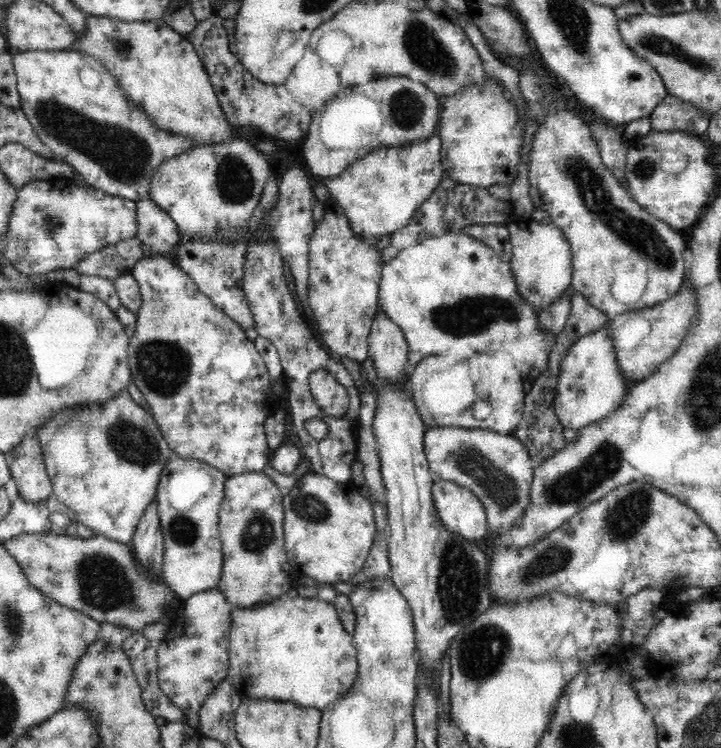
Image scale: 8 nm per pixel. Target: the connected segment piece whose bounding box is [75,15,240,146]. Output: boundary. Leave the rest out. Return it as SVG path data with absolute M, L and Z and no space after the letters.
M88 15L87 29L75 43L78 43L78 50L100 61L116 78L128 99L139 104L160 128L176 135L180 133L197 146L239 138L236 126L225 119L194 45L186 36L166 25L162 18L124 22Z

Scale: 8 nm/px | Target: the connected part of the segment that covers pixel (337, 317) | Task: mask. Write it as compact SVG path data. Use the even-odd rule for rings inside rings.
M330 198L325 204L325 215L316 222L316 228L308 242L308 303L318 325L320 339L335 357L345 356L362 366L367 365L371 324L379 307L379 282L384 266L381 263L381 252L386 241L387 239L376 242L358 240L344 211Z

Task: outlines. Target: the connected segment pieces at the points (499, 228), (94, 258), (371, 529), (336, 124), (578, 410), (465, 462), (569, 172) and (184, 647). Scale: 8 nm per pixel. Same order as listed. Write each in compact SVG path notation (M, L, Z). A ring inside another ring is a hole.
M477 224L464 228L462 232L468 236L481 240L502 258L504 262L511 262L513 246L507 224Z
M134 237L88 254L76 263L76 270L80 274L101 276L114 281L118 276L131 271L142 258L141 242Z
M308 472L284 496L283 504L285 549L296 575L309 575L318 583L337 583L350 580L362 570L374 542L376 526L373 506L361 496L360 489L353 482L338 483L322 474Z
M406 77L378 79L344 89L335 93L324 108L313 114L308 136L302 144L304 166L317 179L340 176L374 150L404 146L406 142L430 138L437 132L441 109L440 100L433 92L421 82ZM375 106L380 106L382 116L382 128L378 134L374 128L360 124L360 116L374 113Z
M606 326L577 340L562 360L555 393L555 413L564 428L580 432L589 425L608 418L623 406L630 384L620 371L612 337L608 335Z
M444 426L444 428L427 428L427 432L424 436L424 446L425 448L425 456L428 459L430 470L434 472L438 472L440 474L440 478L442 480L447 480L448 482L455 482L468 490L474 492L474 495L480 499L480 503L484 505L485 513L487 514L487 532L491 532L492 534L496 534L496 536L500 537L504 532L508 532L520 518L522 518L522 514L524 514L524 510L530 505L531 498L531 486L533 482L533 472L534 466L532 466L532 461L528 452L528 447L522 443L518 438L515 438L514 435L508 434L499 434L494 430L490 429L474 429L474 428L464 428L460 426Z
M556 95L542 97L541 102L545 117L538 123L529 155L529 195L535 208L548 212L551 222L564 231L564 236L570 243L573 264L571 290L582 294L592 306L601 310L609 321L624 312L653 307L668 300L676 294L684 280L682 253L688 247L684 238L676 230L672 230L668 223L646 212L634 201L627 187L623 187L612 171L603 164L590 125L578 113L566 108L564 101L560 101ZM614 270L647 270L647 285L638 302L622 304L613 297L611 286L614 282Z
M216 589L194 593L183 600L186 630L184 636L172 642L162 642L157 650L158 678L162 692L186 713L185 723L198 729L197 715L202 704L226 679L230 670L228 654L229 632L232 624L232 606Z

